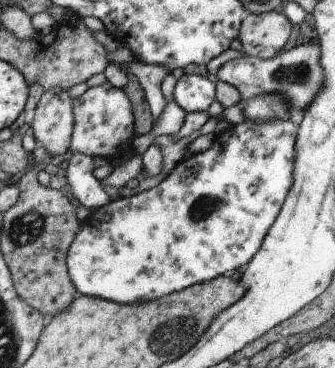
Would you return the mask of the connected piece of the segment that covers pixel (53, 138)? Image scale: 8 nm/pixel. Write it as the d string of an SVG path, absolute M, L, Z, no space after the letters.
M53 87L43 92L36 108L33 110L34 115L30 124L30 132L35 138L36 144L42 146L50 158L64 154L69 148L73 125L72 107L72 99L69 97L67 91Z

